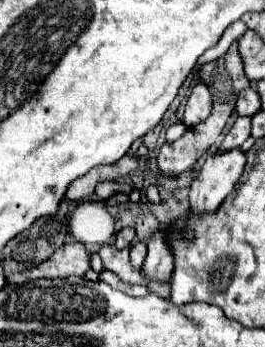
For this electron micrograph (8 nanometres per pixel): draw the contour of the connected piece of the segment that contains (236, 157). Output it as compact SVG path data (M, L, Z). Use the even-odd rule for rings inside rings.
M239 148L209 156L191 184L189 212L193 216L217 212L221 202L235 190L235 184L243 174L243 166L245 154Z

